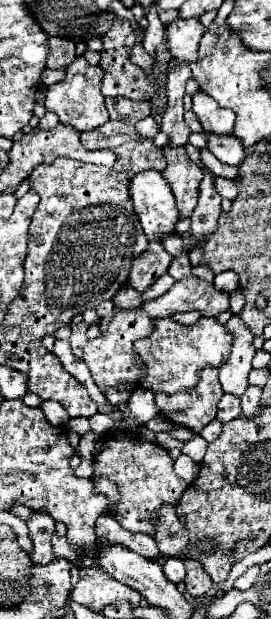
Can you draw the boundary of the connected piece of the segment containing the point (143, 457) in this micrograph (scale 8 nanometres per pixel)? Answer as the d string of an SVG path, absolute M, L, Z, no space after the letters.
M109 433L103 437L101 451L93 459L93 477L109 477L117 483L121 501L117 503L117 521L131 533L155 535L155 513L163 503L175 505L187 483L175 475L173 459L161 445L145 443L141 437L131 437L123 433Z

